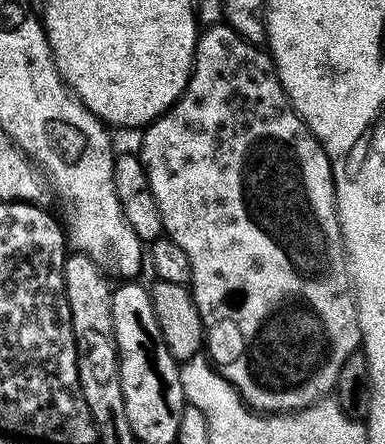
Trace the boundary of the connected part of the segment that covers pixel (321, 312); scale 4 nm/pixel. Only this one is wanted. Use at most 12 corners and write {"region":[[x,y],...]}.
{"region":[[225,22],[141,135],[204,347],[299,411],[359,350],[330,162]]}

